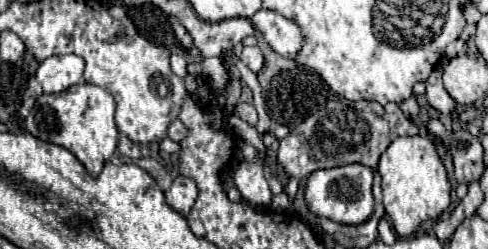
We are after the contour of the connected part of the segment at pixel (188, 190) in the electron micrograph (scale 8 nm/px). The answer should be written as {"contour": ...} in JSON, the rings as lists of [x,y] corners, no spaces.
{"contour":[[[183,175],[175,177],[175,179],[173,179],[173,185],[165,191],[167,203],[169,203],[175,211],[179,211],[179,213],[183,213],[183,215],[187,215],[189,209],[193,207],[195,195],[197,195],[195,181],[193,181],[193,179],[187,179],[187,177],[183,177]]]}

